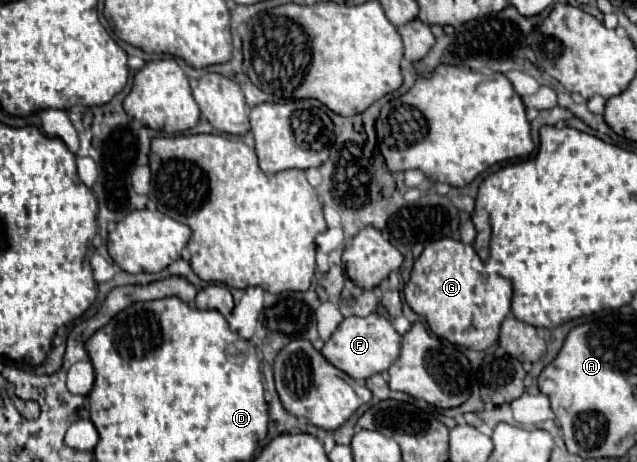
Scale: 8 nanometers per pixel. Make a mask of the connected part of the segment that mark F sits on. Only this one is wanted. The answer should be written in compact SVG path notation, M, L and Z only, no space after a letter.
M378 313L368 317L346 317L324 343L320 353L324 353L332 365L348 373L352 379L368 379L372 375L384 373L396 361L400 355L400 335L394 331L392 323Z

